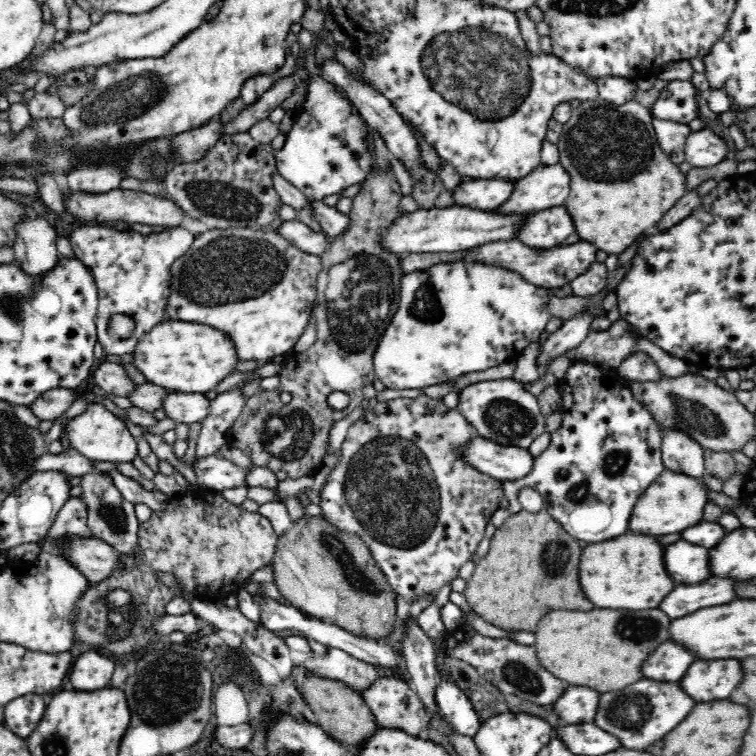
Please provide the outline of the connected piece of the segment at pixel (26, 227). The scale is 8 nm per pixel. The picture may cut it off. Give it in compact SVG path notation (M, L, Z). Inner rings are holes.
M36 214L16 224L13 252L15 263L33 278L56 266L60 254L56 246L56 229Z

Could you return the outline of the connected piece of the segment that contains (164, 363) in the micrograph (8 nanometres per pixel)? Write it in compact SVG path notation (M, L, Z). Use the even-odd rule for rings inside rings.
M163 321L140 338L132 352L134 366L148 383L168 389L170 393L204 393L214 390L238 364L234 341L212 326L183 321Z

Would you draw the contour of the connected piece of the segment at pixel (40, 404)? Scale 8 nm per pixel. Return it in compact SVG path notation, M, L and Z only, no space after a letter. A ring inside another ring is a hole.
M56 387L43 392L32 404L28 405L32 413L42 420L54 421L62 416L72 403L77 399L75 389Z

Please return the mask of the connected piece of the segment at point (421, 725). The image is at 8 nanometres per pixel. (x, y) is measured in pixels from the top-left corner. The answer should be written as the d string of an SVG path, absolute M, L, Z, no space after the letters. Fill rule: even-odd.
M381 676L371 688L363 690L361 696L380 728L399 729L412 736L418 736L422 730L428 729L430 716L415 689L406 681Z

